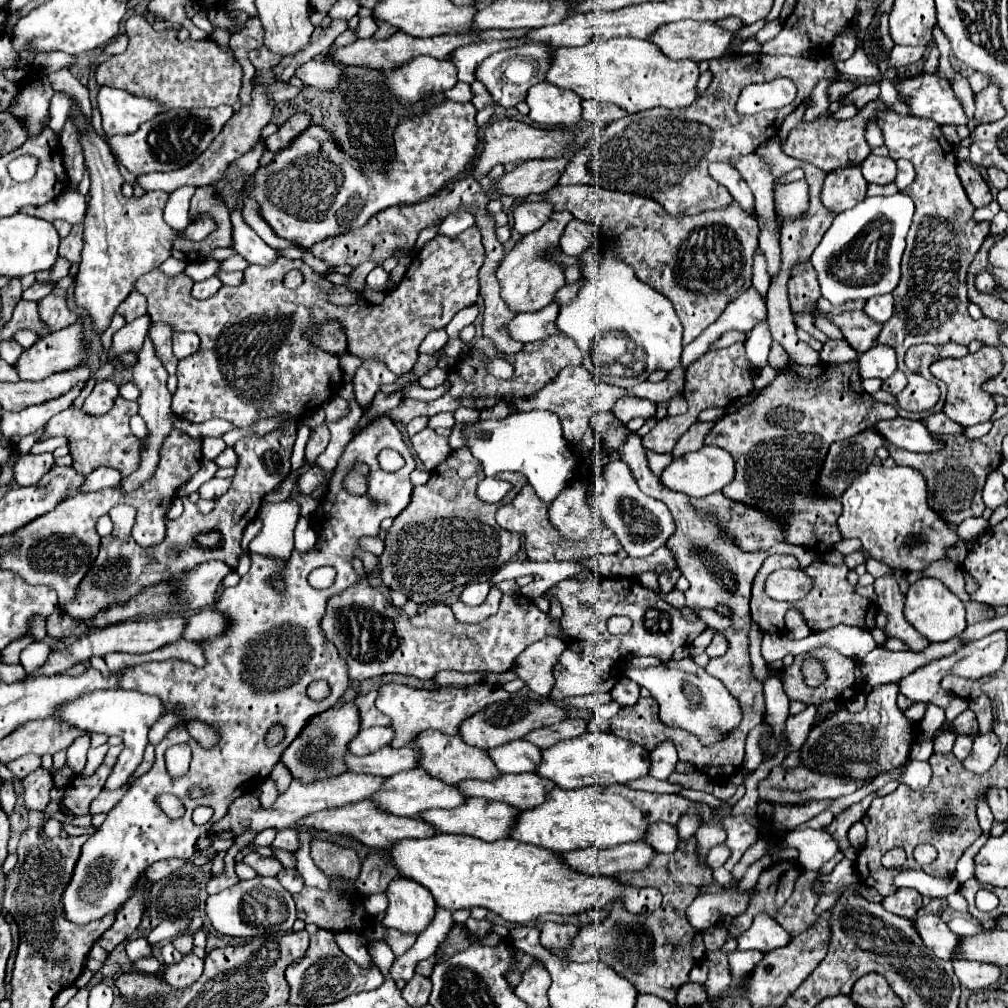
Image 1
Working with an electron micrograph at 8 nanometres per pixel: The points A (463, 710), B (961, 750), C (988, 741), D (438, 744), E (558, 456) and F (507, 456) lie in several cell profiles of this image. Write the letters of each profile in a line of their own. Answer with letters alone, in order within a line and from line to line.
A
B
C
D
E F

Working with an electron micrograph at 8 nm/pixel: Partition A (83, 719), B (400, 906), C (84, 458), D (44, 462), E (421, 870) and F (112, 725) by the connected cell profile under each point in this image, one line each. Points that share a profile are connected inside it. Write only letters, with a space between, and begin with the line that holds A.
A F
B
C
D
E

